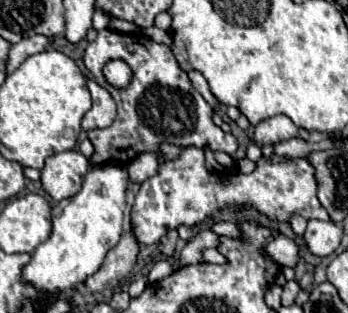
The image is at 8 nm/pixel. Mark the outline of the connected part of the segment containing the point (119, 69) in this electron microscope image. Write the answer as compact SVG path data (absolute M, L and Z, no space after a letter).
M112 59L112 61L108 61L108 63L104 65L102 73L104 73L106 81L108 81L112 87L116 87L116 89L126 89L126 87L130 85L130 81L132 81L132 69L130 69L128 63L122 61L122 59Z

